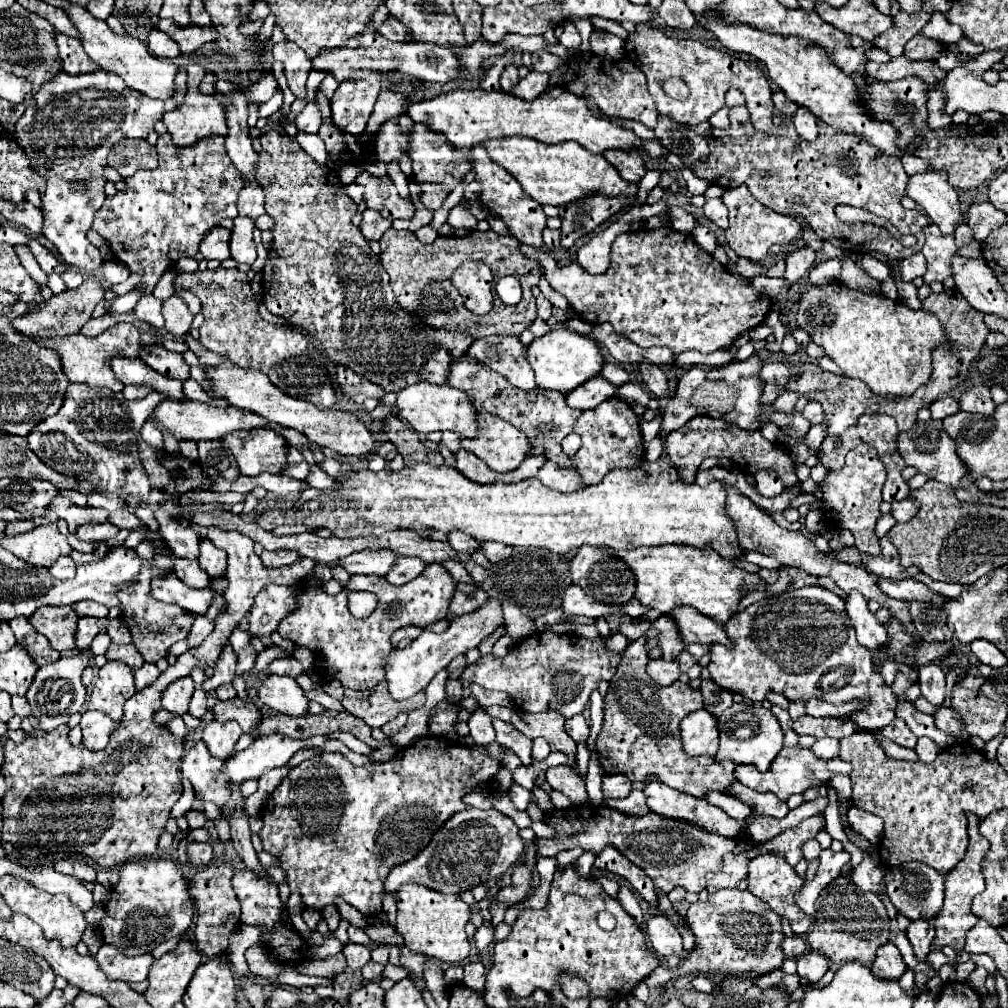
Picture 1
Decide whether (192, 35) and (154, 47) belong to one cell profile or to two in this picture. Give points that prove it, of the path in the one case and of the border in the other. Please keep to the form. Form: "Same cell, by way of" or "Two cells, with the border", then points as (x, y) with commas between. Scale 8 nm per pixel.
Two cells, with the border (155, 26), (169, 34), (171, 38), (174, 38), (175, 42), (178, 42), (182, 53)

